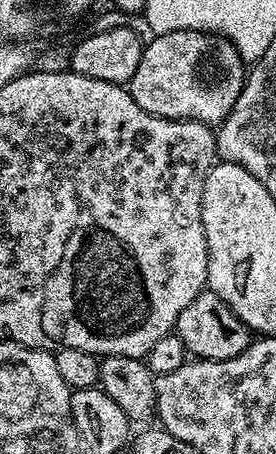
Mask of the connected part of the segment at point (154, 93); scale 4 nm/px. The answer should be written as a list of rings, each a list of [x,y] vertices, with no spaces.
[[[175,30],[163,32],[152,37],[153,41],[145,44],[143,54],[139,58],[139,66],[135,66],[135,74],[128,82],[129,93],[147,110],[147,114],[155,114],[168,120],[201,120],[210,126],[220,125],[228,118],[235,102],[245,84],[247,75],[246,61],[238,55],[230,40],[216,34],[206,34],[195,30]]]

